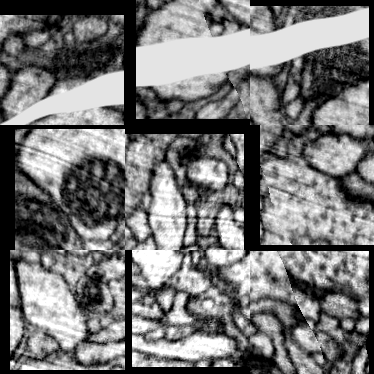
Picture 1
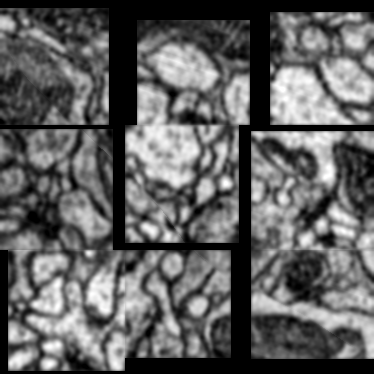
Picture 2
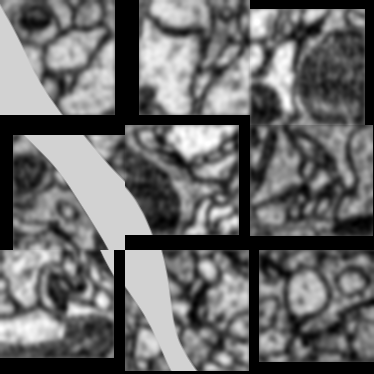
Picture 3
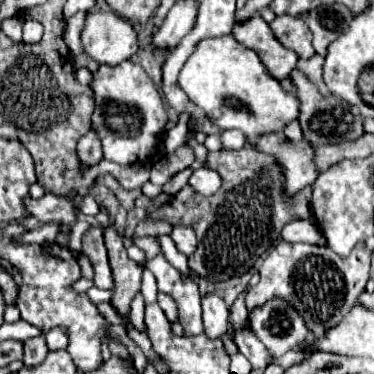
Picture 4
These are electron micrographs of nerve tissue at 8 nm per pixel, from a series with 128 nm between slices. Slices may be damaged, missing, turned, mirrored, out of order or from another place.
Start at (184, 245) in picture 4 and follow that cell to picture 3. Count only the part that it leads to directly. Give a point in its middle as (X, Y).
(205, 267)

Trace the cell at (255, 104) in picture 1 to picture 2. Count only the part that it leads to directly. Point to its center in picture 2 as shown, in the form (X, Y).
(148, 105)

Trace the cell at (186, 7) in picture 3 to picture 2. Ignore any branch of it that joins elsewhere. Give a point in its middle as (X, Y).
(239, 95)

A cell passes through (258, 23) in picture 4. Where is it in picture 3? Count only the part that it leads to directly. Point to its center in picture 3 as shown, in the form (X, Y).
(71, 53)

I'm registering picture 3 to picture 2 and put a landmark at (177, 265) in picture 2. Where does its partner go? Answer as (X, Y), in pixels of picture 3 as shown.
(191, 264)

